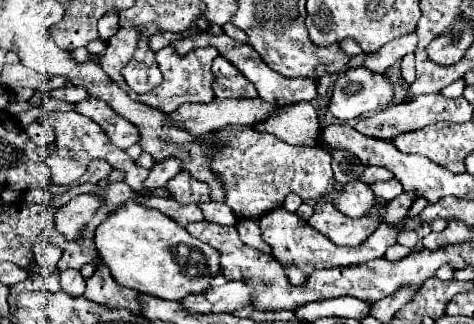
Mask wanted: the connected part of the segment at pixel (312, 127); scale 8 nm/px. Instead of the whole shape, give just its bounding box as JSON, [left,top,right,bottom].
[255,103,319,147]

